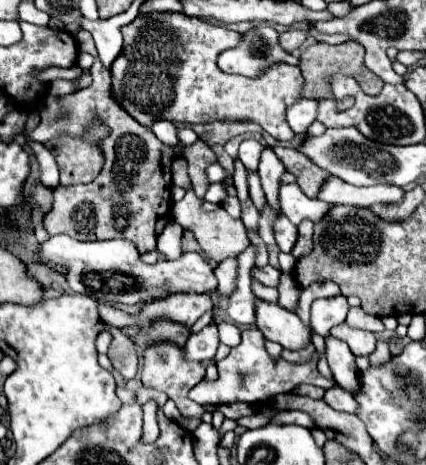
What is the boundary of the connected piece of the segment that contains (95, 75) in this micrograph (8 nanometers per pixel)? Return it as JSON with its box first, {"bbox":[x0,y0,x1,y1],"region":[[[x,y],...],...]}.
{"bbox":[30,55,186,253],"region":[[[98,55],[94,57],[94,65],[90,67],[92,85],[80,89],[72,95],[46,95],[40,103],[40,125],[30,133],[30,137],[38,143],[46,143],[58,135],[82,137],[88,127],[96,121],[110,127],[110,135],[98,143],[106,163],[100,175],[84,185],[72,187],[56,187],[54,203],[50,213],[44,217],[44,229],[50,235],[66,233],[80,241],[102,241],[102,239],[130,239],[136,243],[138,251],[150,253],[156,249],[158,235],[170,223],[172,211],[172,163],[186,149],[184,143],[176,147],[168,147],[156,139],[156,135],[142,127],[138,121],[130,119],[126,111],[112,99],[110,93],[110,73],[102,67]]]}

